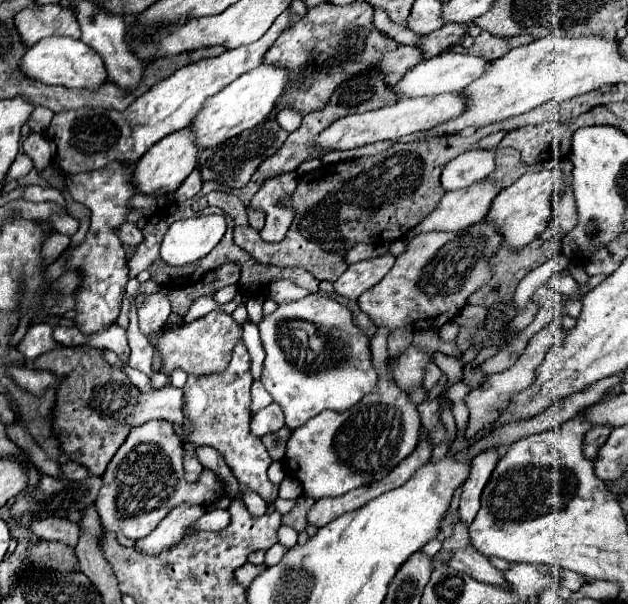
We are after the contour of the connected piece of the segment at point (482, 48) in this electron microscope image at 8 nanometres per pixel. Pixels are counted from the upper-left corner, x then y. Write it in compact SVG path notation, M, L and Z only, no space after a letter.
M482 31L478 37L476 37L476 55L486 59L486 61L492 61L492 59L498 59L502 57L506 51L514 49L514 47L520 47L520 45L526 45L530 43L532 37L528 35L518 35L518 37L508 37L508 39L498 39L486 31Z

